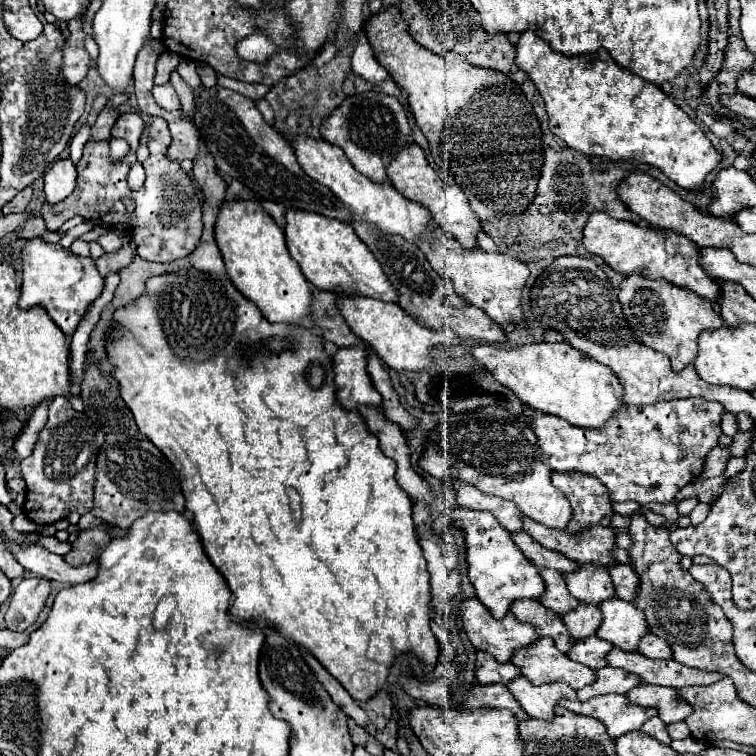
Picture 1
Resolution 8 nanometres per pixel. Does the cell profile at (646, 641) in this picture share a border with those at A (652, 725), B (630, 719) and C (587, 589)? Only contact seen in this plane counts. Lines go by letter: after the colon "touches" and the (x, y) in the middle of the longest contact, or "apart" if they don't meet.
A: apart
B: apart
C: apart

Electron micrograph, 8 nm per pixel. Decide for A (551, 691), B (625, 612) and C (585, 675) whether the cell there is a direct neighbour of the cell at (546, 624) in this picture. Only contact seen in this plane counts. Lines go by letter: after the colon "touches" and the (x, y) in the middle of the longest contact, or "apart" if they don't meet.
A: apart
B: apart
C: touches (554, 643)

